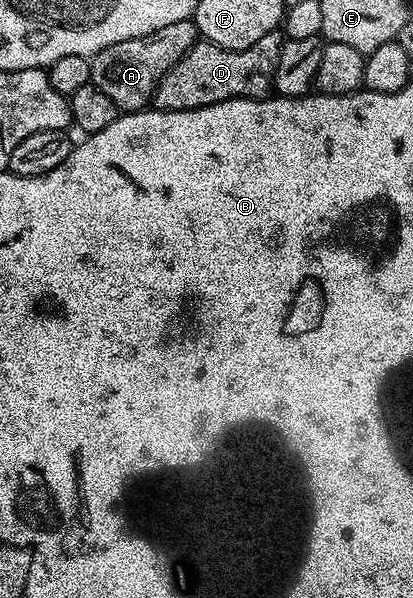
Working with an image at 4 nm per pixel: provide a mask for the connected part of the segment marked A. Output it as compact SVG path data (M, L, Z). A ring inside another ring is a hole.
M189 19L173 22L141 38L129 38L129 42L117 42L117 46L109 46L90 57L91 83L97 86L97 90L101 90L101 94L113 98L120 113L144 111L152 103L161 78L165 78L165 74L169 74L169 70L181 62L181 58L199 39L195 21Z

